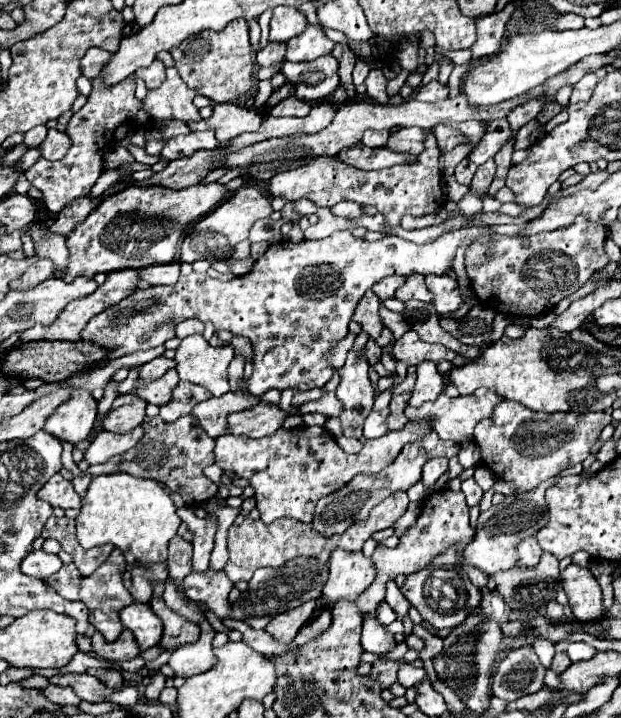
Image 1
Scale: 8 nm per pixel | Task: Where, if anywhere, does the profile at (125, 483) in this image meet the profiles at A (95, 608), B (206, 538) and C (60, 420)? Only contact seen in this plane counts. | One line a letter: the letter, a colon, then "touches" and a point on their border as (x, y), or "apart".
A: touches (122, 554)
B: touches (179, 515)
C: apart

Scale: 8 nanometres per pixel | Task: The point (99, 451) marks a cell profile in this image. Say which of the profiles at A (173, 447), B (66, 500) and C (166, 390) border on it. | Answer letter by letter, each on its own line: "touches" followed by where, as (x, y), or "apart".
A: touches (124, 452)
B: apart
C: apart

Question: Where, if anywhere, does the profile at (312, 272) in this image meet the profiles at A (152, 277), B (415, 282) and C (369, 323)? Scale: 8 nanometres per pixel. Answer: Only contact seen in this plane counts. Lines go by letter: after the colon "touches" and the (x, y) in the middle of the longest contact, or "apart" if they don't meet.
A: touches (167, 284)
B: touches (415, 273)
C: touches (358, 302)

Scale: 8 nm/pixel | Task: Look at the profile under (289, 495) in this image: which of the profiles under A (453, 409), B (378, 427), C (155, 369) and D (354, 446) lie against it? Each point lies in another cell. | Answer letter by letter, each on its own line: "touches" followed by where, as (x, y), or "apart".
A: touches (424, 418)
B: touches (378, 437)
C: apart
D: touches (344, 450)

